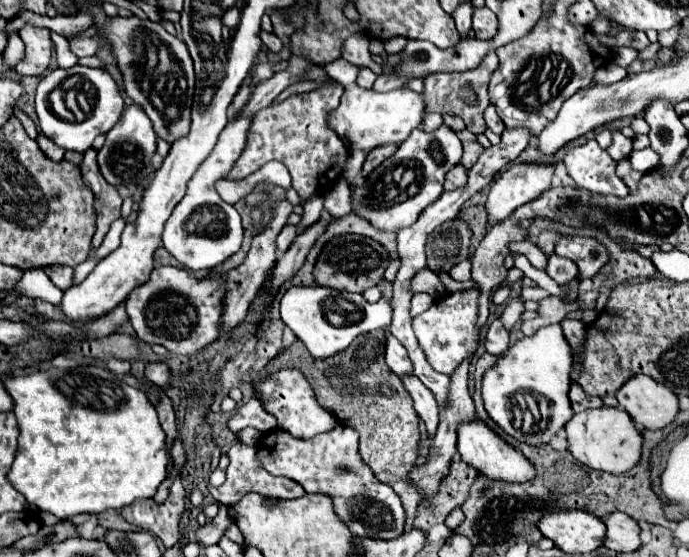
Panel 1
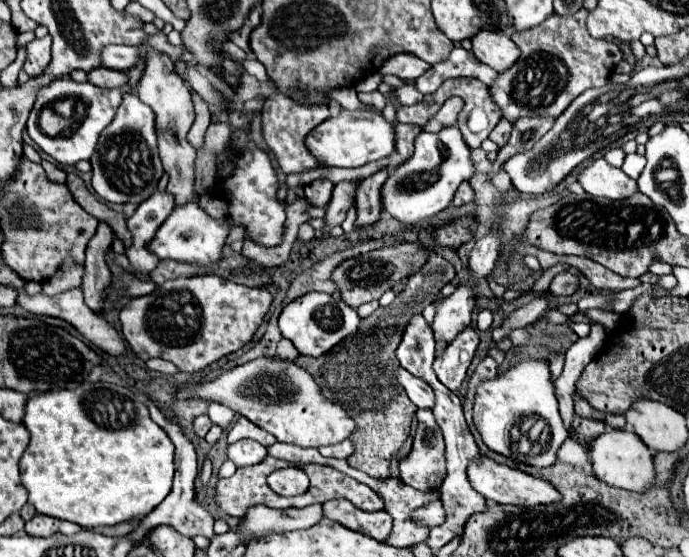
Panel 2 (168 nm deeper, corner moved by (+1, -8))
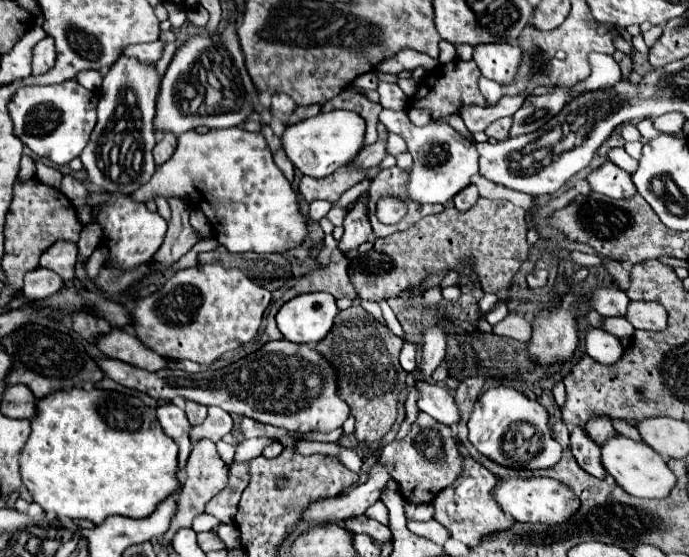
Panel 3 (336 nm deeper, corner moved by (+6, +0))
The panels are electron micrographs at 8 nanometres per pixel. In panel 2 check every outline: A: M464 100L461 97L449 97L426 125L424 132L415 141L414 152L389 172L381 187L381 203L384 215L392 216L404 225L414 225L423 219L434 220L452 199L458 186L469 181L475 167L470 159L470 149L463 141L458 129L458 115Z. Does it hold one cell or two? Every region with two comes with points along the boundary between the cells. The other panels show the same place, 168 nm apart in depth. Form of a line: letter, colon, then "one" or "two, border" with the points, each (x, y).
A: two, border (456, 126), (448, 126), (439, 131), (424, 132)

